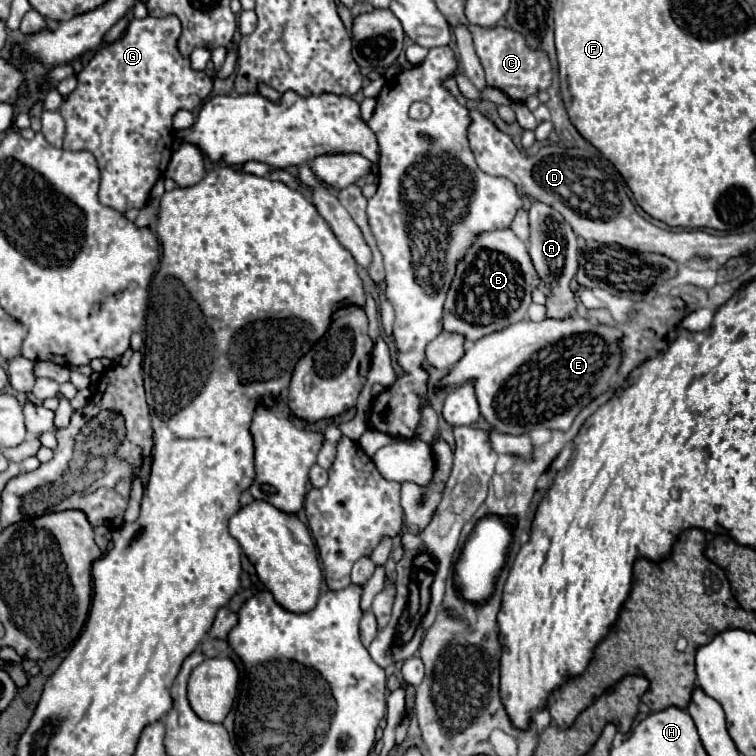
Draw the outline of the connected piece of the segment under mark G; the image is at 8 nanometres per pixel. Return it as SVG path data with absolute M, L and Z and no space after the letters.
M146 17L130 19L124 35L110 45L104 45L90 63L78 75L76 89L60 105L60 115L66 121L64 149L68 151L90 151L100 169L100 191L98 199L102 205L126 213L128 209L144 207L150 189L166 171L172 155L174 127L172 115L180 109L194 111L212 91L212 81L204 71L194 71L190 59L182 57L176 49L176 41L182 33L176 17Z

